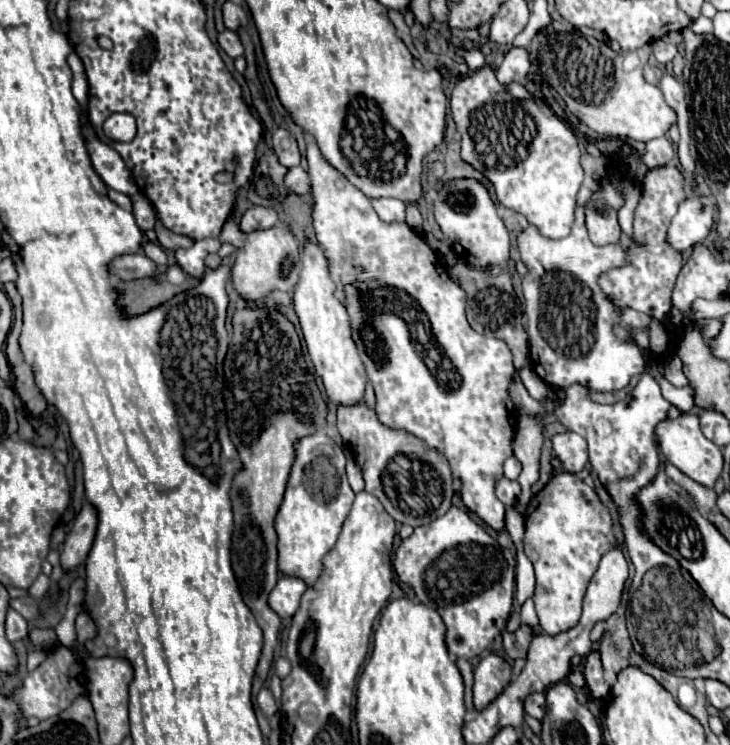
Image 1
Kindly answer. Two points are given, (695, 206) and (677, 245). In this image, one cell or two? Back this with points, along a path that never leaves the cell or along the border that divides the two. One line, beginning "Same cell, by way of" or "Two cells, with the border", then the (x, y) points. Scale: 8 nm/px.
Same cell, by way of (689, 228)

